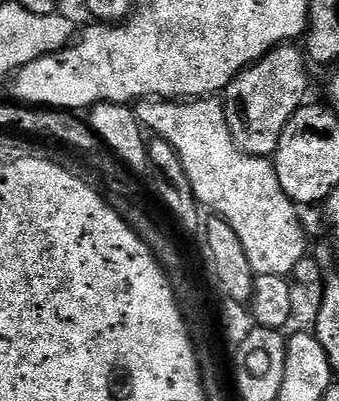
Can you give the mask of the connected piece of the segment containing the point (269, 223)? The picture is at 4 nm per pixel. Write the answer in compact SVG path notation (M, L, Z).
M214 96L193 100L147 98L137 103L136 113L147 131L155 130L152 132L179 154L198 202L232 226L255 275L293 275L296 264L308 254L299 207L280 188L273 161L244 153L232 140L225 105Z

